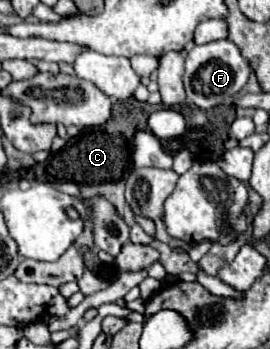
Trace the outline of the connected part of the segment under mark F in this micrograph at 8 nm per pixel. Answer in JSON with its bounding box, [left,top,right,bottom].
[184,41,250,109]

